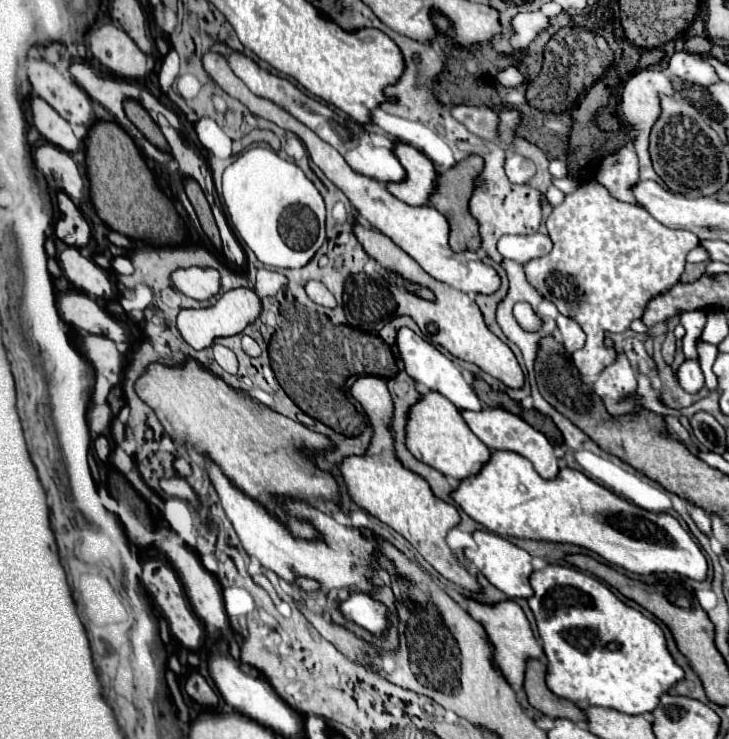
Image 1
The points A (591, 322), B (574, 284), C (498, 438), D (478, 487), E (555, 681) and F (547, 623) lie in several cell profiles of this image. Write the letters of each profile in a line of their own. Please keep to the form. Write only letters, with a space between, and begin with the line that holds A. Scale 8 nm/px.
A B
C
D
E F

